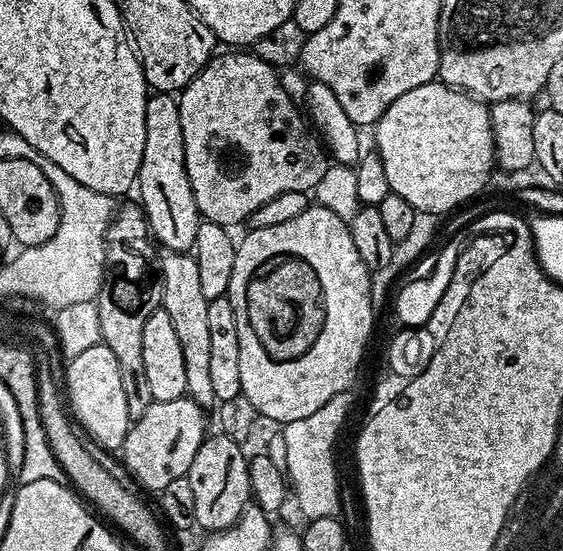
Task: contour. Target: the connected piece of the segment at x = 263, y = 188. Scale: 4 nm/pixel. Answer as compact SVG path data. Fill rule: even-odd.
M228 50L225 52L228 52L225 56L213 55L212 59L208 61L208 65L179 93L178 103L180 117L182 118L182 142L186 154L186 174L190 178L190 190L194 190L194 202L198 206L203 219L215 224L233 226L232 224L240 224L243 220L245 223L254 214L254 210L258 210L258 206L266 206L266 202L270 202L270 198L278 198L278 194L286 194L290 190L311 193L316 187L316 183L329 168L330 160L322 147L321 141L314 135L305 113L300 108L301 113L296 109L291 94L284 89L284 84L280 81L279 76L281 73L271 64L263 61L262 58L253 55L251 51Z

